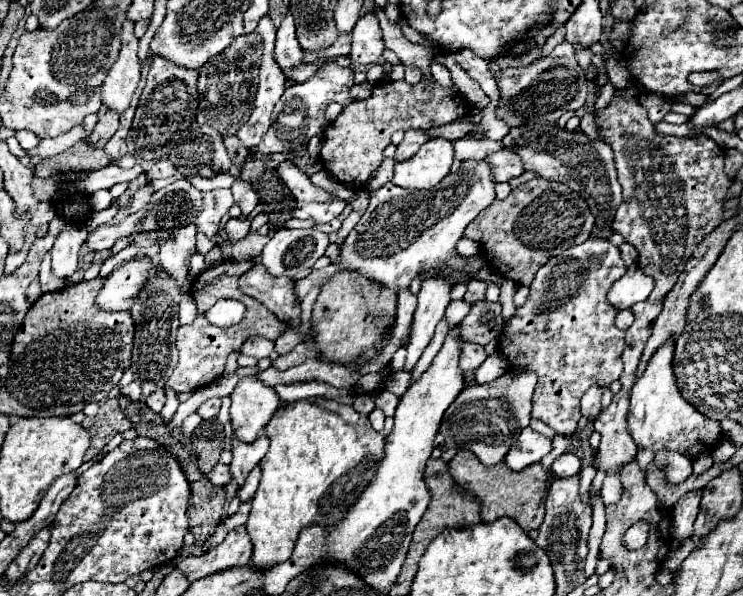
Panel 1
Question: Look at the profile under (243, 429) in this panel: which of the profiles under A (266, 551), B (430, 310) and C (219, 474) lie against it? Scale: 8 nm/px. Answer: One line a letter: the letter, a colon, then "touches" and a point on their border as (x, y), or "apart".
A: touches (271, 417)
B: apart
C: apart

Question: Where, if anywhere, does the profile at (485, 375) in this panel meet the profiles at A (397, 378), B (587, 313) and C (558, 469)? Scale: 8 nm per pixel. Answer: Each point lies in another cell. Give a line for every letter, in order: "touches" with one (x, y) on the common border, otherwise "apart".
A: apart
B: touches (505, 357)
C: apart

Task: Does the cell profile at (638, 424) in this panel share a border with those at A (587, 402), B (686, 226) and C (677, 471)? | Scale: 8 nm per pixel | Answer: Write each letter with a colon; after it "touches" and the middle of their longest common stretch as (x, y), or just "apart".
A: apart
B: touches (628, 414)
C: touches (676, 451)

